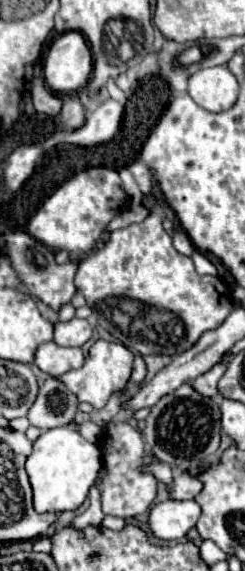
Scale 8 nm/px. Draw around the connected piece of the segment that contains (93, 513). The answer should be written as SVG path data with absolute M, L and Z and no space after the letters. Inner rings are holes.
M92 487L92 491L90 491L90 507L78 519L74 519L70 525L76 525L76 527L84 529L88 525L100 525L102 519L104 519L104 513L100 509L100 493L98 493L96 487Z

